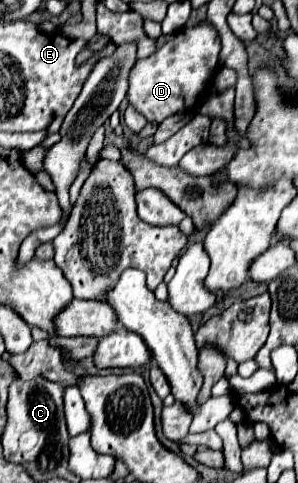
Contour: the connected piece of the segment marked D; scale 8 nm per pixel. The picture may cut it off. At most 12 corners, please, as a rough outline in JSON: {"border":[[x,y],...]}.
{"border":[[211,24],[183,28],[129,72],[149,122],[189,112],[215,78]]}

